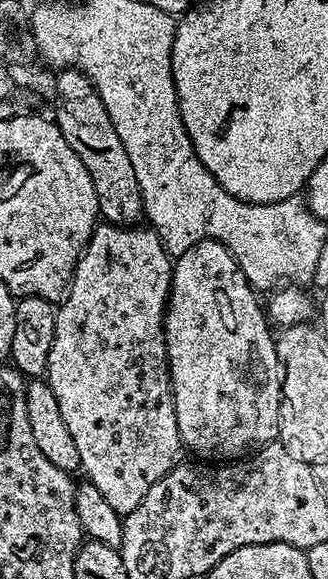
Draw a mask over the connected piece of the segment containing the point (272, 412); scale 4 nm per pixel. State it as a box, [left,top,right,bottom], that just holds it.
[163,238,283,460]

